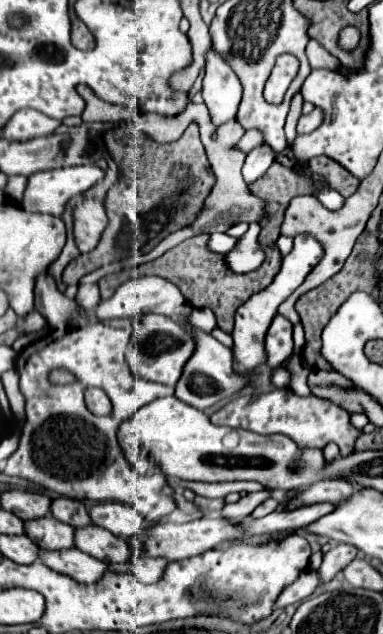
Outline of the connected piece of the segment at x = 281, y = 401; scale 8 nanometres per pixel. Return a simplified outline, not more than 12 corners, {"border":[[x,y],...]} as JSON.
{"border":[[276,388],[236,398],[210,416],[216,426],[286,434],[300,448],[362,434],[342,406]]}

